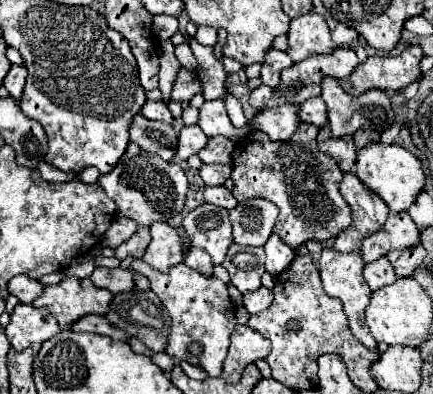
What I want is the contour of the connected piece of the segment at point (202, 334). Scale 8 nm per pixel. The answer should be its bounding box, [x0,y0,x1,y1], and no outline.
[131,260,237,376]

